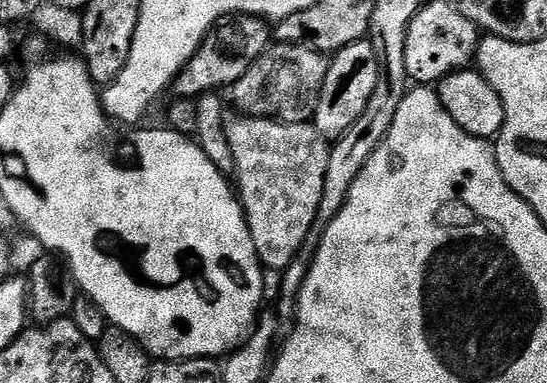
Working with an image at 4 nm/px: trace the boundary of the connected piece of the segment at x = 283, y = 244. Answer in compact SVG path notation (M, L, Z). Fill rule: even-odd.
M234 113L227 118L228 145L232 145L236 194L246 214L246 224L256 245L258 262L275 273L286 270L302 254L302 246L316 221L320 196L324 194L324 173L328 170L331 144L318 132L313 122L281 123L275 119L257 119L251 115Z

